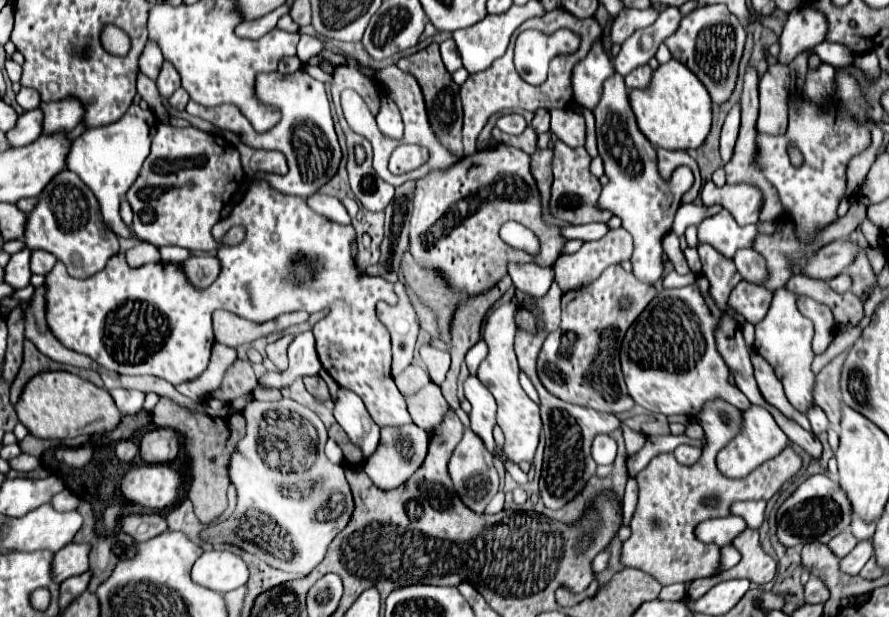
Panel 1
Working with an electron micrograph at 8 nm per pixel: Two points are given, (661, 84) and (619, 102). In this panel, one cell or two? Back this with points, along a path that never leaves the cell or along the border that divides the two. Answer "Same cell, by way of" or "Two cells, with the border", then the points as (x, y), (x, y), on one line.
Two cells, with the border (629, 91), (631, 108), (635, 113), (639, 130), (642, 130), (643, 134), (649, 139), (649, 142), (656, 147)

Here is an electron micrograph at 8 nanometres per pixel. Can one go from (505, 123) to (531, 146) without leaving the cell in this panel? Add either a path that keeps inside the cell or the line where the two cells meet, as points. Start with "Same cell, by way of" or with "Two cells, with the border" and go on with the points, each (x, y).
Two cells, with the border (499, 130), (508, 135), (518, 136), (519, 134), (522, 134), (525, 131), (525, 128), (528, 126)

